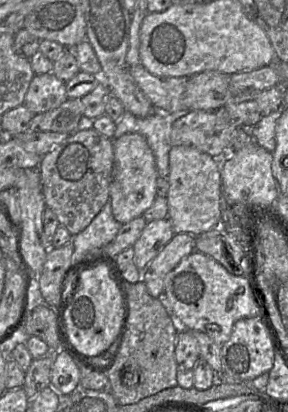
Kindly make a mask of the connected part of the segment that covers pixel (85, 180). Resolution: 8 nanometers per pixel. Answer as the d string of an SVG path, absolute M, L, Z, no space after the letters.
M87 124L81 126L62 143L42 156L38 169L41 174L42 192L46 207L52 209L60 224L65 226L72 235L77 235L83 231L109 200L113 166L114 151L112 138L103 136Z

